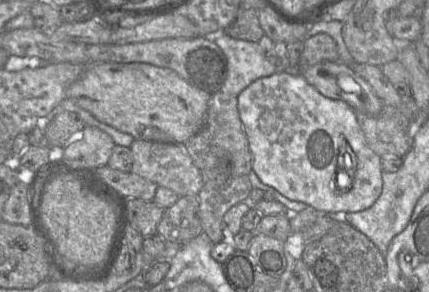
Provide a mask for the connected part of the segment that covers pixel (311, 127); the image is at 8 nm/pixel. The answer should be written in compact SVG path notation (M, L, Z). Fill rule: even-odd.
M286 72L275 73L268 77L259 78L248 87L246 87L238 95L238 112L241 122L243 124L249 148L252 153L252 170L258 176L263 184L271 186L279 191L286 198L307 204L317 211L324 212L327 215L345 215L350 212L358 212L370 208L379 198L382 192L382 158L373 152L367 144L365 135L358 123L355 110L346 102L341 100L333 100L320 94L313 86L311 86L302 75L291 75ZM347 152L349 158L343 164L343 168L350 173L353 169L354 181L351 188L346 192L341 192L336 186L336 167L339 158L339 153Z

